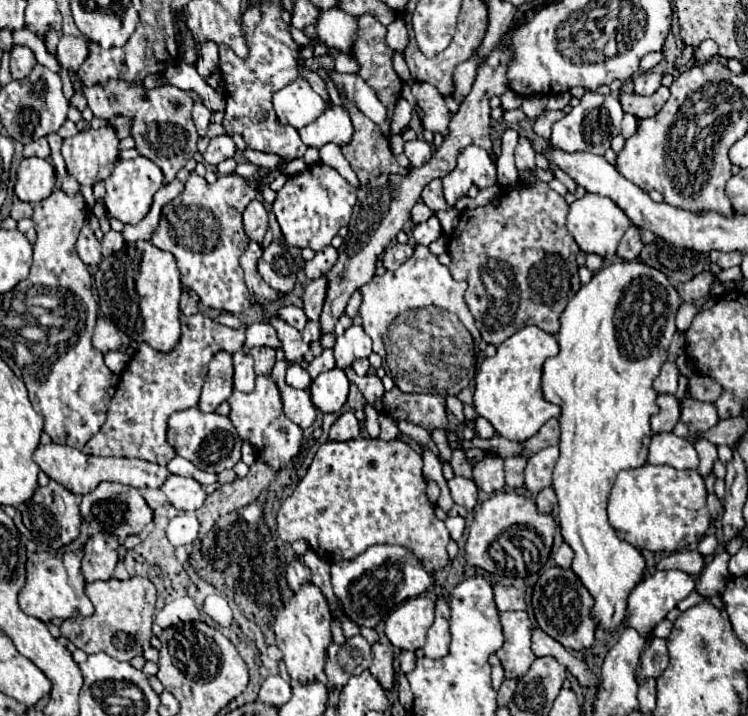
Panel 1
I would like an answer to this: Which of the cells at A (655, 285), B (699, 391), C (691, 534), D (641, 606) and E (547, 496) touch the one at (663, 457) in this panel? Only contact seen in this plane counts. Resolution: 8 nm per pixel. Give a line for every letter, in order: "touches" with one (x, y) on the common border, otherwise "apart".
A: touches (647, 447)
B: apart
C: touches (671, 466)
D: apart
E: apart

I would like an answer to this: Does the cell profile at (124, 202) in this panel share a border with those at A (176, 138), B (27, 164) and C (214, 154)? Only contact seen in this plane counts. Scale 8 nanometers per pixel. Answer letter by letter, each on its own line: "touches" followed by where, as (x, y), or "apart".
A: touches (156, 165)
B: apart
C: apart

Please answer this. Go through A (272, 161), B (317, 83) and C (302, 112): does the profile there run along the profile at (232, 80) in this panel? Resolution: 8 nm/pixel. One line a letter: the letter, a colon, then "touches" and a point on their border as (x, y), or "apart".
A: touches (264, 152)
B: touches (298, 67)
C: touches (276, 112)

